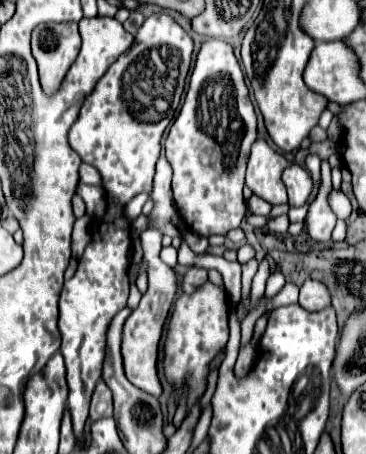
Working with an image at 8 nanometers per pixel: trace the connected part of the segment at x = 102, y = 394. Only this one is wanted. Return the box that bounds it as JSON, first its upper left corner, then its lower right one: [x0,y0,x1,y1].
[90,382,112,420]

